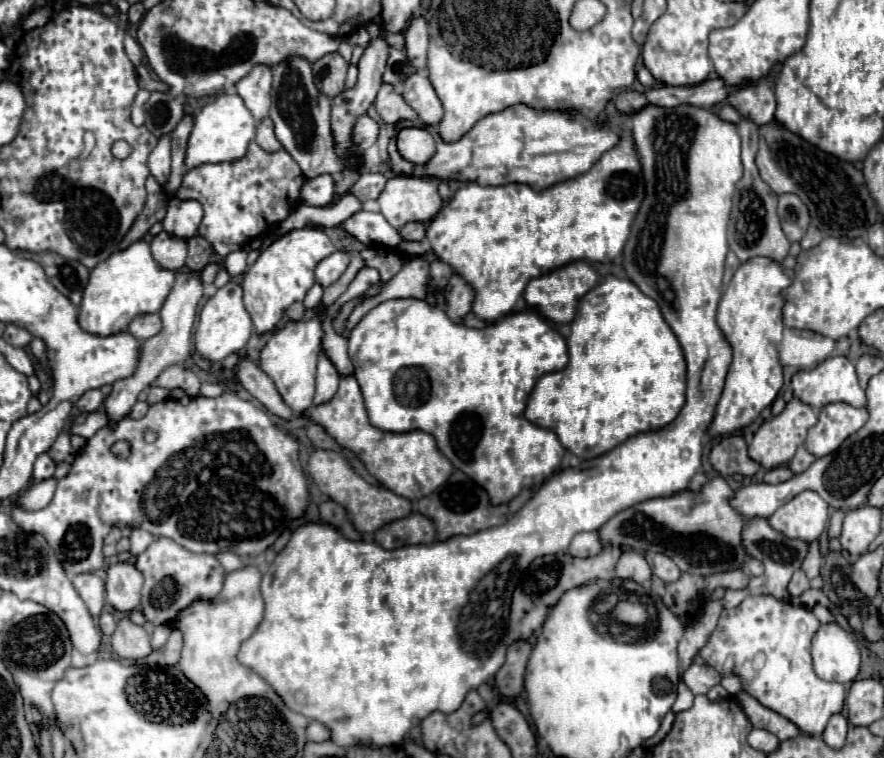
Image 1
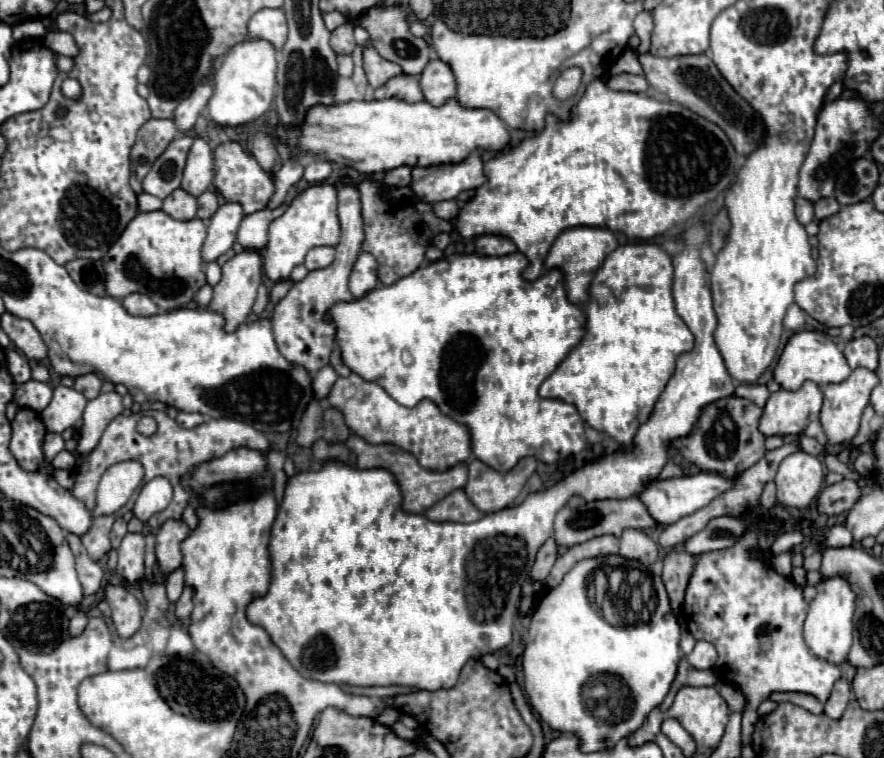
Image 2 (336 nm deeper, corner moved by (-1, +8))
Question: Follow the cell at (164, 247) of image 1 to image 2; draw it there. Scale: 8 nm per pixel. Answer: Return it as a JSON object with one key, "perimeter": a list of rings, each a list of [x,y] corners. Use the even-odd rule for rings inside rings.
{"perimeter":[[[176,189],[176,193],[172,193],[164,199],[162,211],[178,221],[196,219],[196,197],[184,193],[182,189]]]}

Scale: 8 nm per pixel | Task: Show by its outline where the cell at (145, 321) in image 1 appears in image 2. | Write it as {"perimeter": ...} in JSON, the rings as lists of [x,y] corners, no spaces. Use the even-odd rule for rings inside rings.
{"perimeter":[[[140,293],[128,295],[122,301],[122,305],[130,315],[156,315],[158,313],[158,305],[148,295],[140,295]]]}

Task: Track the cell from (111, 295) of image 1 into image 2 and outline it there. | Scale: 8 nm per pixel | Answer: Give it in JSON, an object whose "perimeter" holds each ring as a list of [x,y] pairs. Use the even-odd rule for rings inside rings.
{"perimeter":[[[164,211],[138,213],[120,235],[120,241],[116,241],[102,259],[106,271],[106,293],[116,299],[124,299],[132,293],[146,293],[166,311],[186,305],[206,283],[204,261],[200,257],[204,239],[206,223],[200,219],[176,221]]]}

